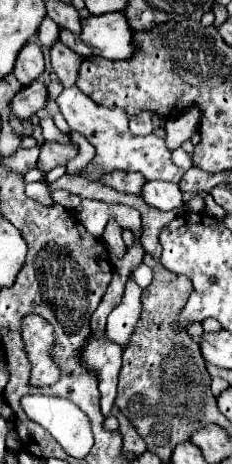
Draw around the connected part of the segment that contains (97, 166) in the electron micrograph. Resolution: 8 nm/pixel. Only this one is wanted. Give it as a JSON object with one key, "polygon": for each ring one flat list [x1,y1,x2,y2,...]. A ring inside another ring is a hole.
{"polygon":[[75,85,63,89,55,101,57,101,57,107,63,113,65,121,69,123,69,127,77,129,81,135,85,135,87,141,97,149,95,159,87,167,87,179,97,179,97,175,115,171,115,169,139,171,149,181,161,179,161,181,179,183,179,179,183,177,185,171,171,163,171,151,167,149,165,141,155,135,133,137,127,129,127,115,123,115,123,111,99,107,85,93,81,93,79,87,75,87]]}

